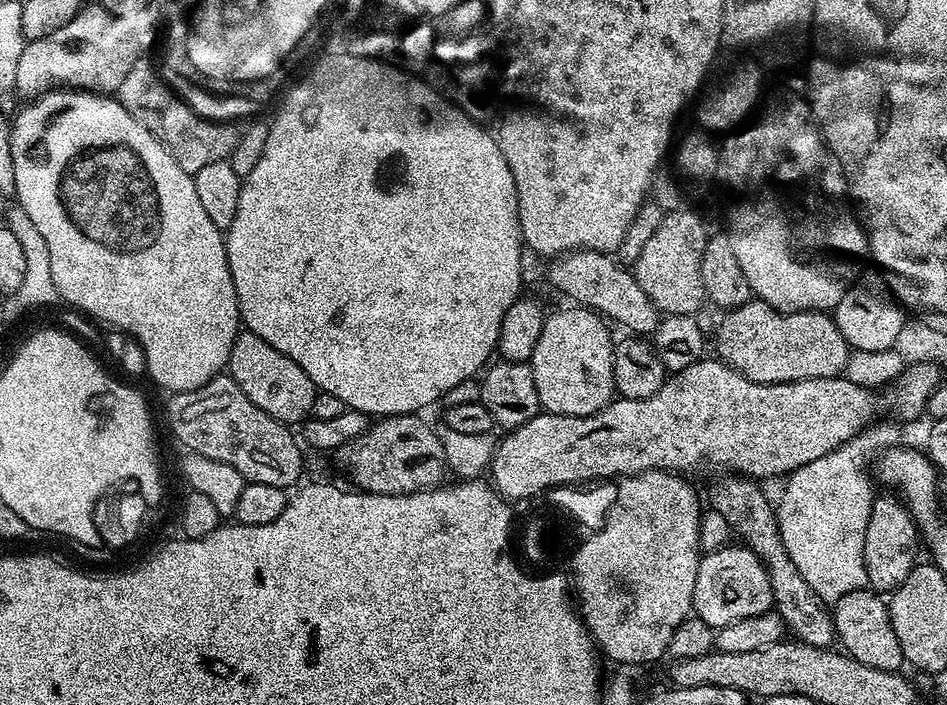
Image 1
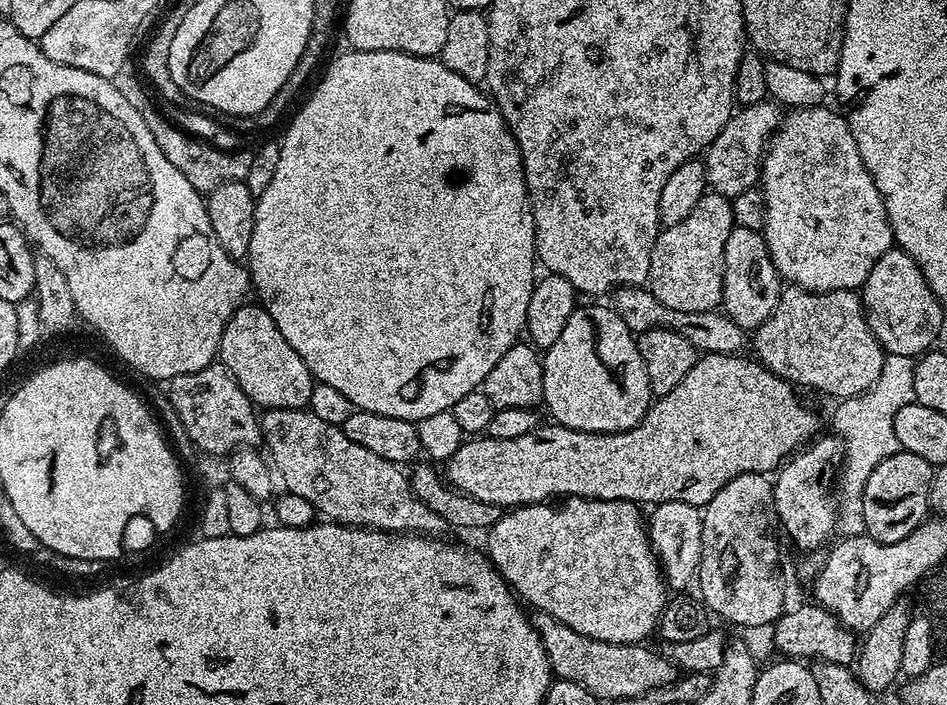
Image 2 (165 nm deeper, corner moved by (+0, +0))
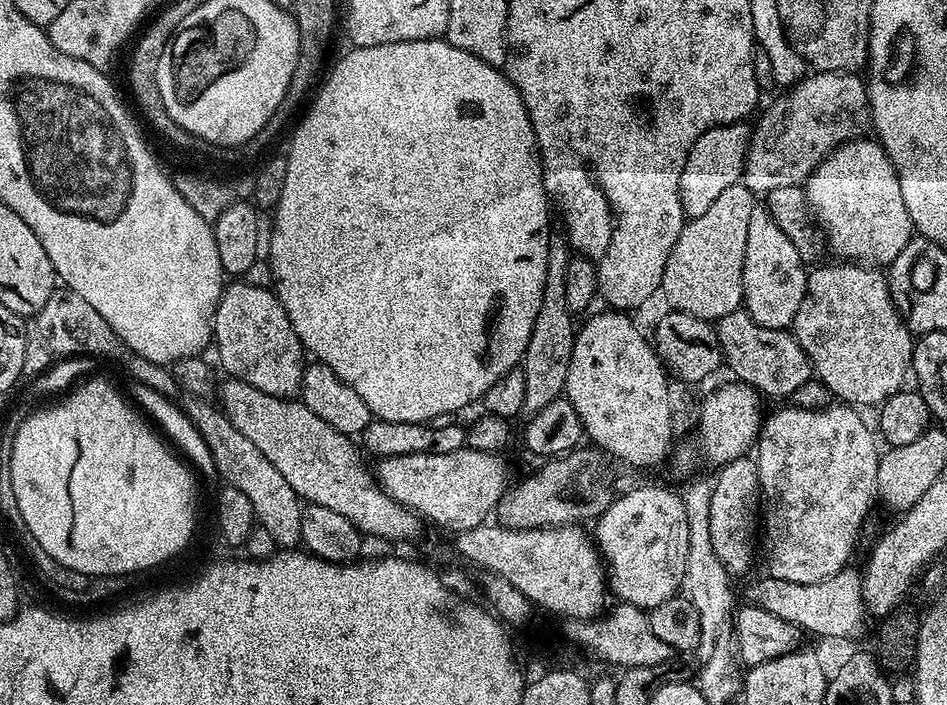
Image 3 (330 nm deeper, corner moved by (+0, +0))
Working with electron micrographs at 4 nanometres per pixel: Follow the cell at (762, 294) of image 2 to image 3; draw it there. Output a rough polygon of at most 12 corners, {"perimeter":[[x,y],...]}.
{"perimeter":[[767,207],[750,214],[743,307],[791,329],[806,265]]}

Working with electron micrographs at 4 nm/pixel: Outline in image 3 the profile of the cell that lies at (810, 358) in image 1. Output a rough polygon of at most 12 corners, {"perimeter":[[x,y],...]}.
{"perimeter":[[816,266],[791,331],[848,406],[905,387],[914,336],[883,271]]}

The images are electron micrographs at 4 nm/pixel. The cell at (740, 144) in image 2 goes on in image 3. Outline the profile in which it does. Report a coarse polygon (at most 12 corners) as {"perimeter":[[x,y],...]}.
{"perimeter":[[813,71],[751,129],[742,183],[803,185],[870,124],[854,72]]}

